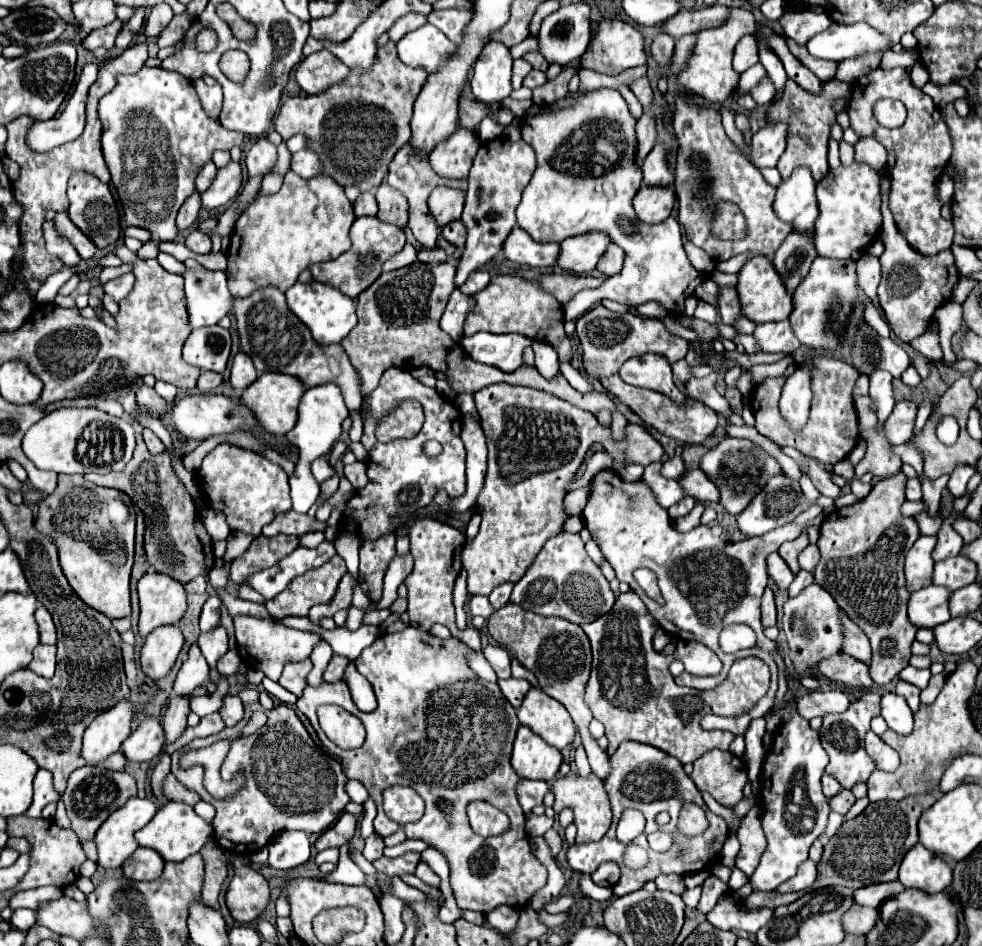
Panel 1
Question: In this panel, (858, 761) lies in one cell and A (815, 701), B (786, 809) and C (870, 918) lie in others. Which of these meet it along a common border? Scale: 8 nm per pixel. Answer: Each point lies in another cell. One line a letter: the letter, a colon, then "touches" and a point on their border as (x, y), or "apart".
A: touches (837, 712)
B: touches (824, 750)
C: apart

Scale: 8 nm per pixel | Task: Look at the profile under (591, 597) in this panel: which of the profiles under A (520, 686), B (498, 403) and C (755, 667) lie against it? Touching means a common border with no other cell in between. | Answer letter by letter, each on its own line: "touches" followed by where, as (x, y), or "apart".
A: apart
B: touches (537, 555)
C: touches (602, 615)

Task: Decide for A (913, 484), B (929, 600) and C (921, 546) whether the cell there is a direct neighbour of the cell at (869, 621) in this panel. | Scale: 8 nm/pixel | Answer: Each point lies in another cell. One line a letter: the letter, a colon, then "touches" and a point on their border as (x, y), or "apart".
A: touches (904, 489)
B: touches (908, 615)
C: touches (904, 565)

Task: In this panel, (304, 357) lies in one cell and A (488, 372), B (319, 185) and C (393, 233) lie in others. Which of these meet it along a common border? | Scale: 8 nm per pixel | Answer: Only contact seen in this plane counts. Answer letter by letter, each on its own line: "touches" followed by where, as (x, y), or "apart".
A: touches (354, 370)
B: touches (261, 287)
C: apart

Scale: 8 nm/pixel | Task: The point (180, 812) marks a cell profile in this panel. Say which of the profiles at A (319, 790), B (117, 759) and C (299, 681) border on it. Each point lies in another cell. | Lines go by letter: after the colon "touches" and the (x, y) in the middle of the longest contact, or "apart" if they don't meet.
A: touches (213, 830)
B: apart
C: apart

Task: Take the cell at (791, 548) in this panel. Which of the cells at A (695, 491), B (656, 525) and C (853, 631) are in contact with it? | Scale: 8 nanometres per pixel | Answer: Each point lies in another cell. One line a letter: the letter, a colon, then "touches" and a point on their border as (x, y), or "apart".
A: apart
B: touches (789, 540)
C: apart

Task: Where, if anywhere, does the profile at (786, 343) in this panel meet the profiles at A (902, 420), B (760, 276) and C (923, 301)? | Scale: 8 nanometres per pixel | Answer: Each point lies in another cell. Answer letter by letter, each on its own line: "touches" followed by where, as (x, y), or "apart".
A: apart
B: touches (772, 321)
C: apart

